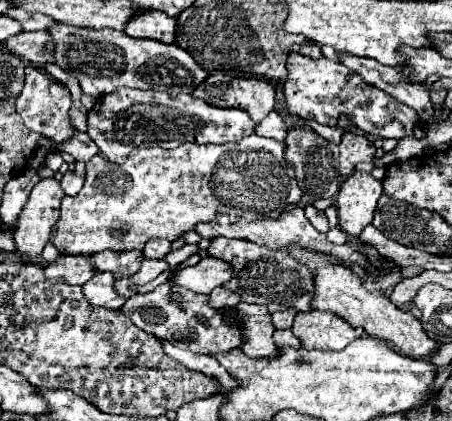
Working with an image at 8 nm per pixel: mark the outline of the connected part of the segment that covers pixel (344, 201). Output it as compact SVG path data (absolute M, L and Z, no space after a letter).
M355 172L351 178L347 178L337 196L341 230L345 230L349 236L359 236L361 230L371 224L381 194L381 182L367 172Z

